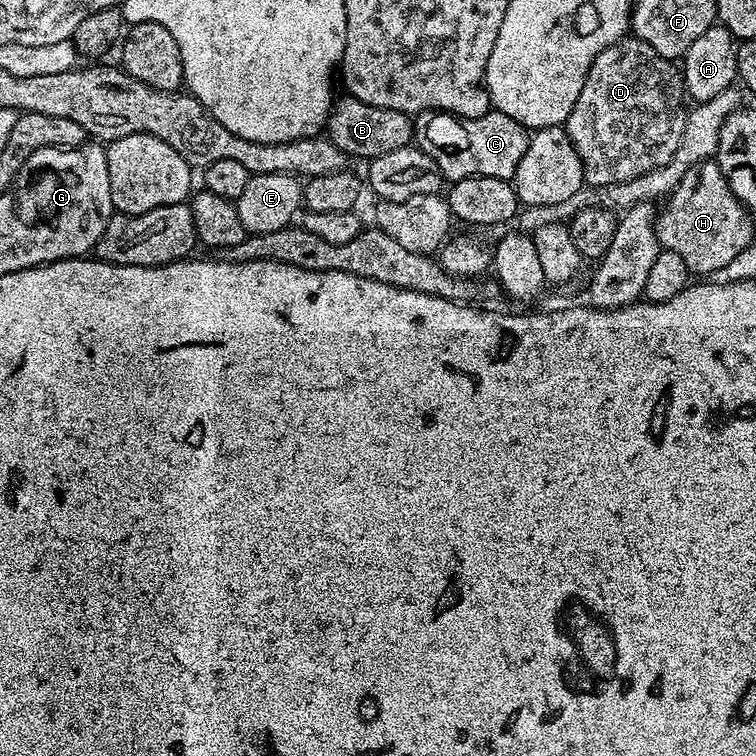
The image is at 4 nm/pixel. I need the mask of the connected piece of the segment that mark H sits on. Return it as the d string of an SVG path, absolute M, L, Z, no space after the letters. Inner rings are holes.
M715 159L704 160L695 168L686 170L682 182L678 182L663 204L656 221L661 249L679 254L689 273L696 275L697 272L700 275L697 277L711 277L708 276L711 272L723 273L724 268L754 242L754 218L730 190L730 182Z

